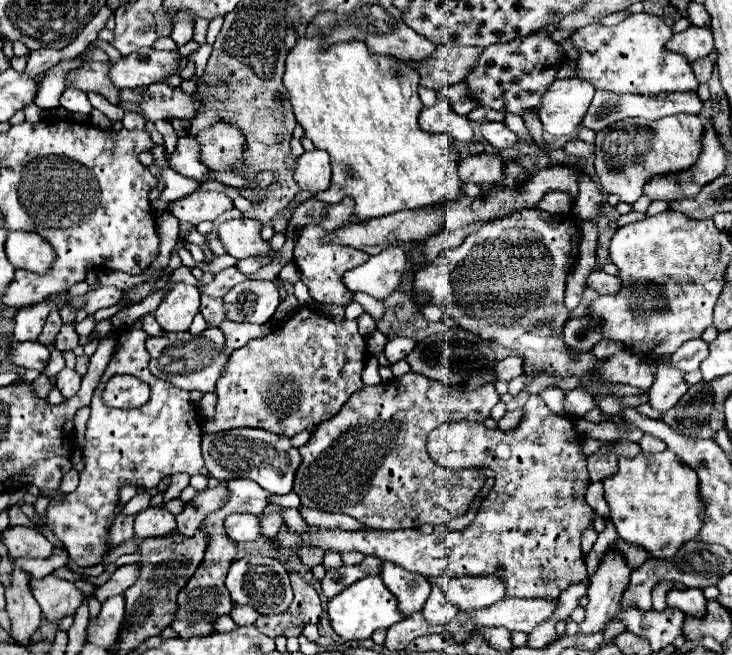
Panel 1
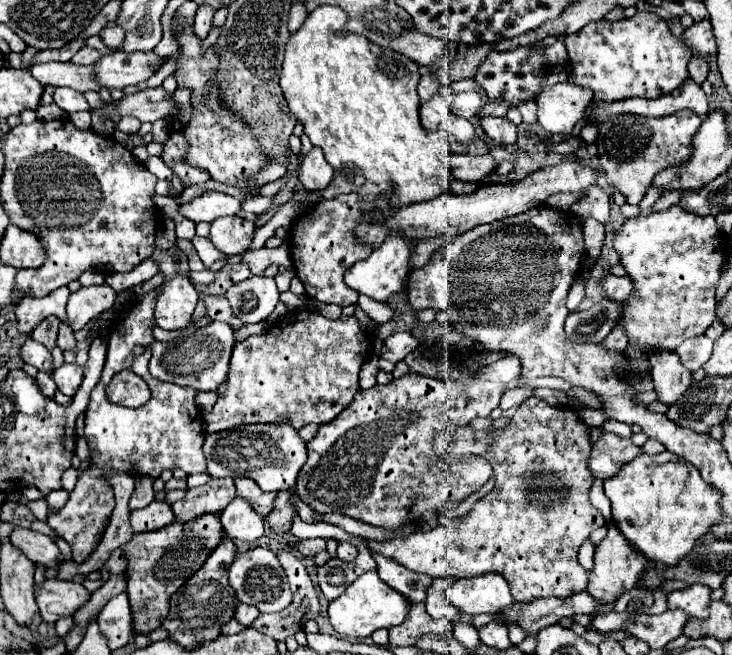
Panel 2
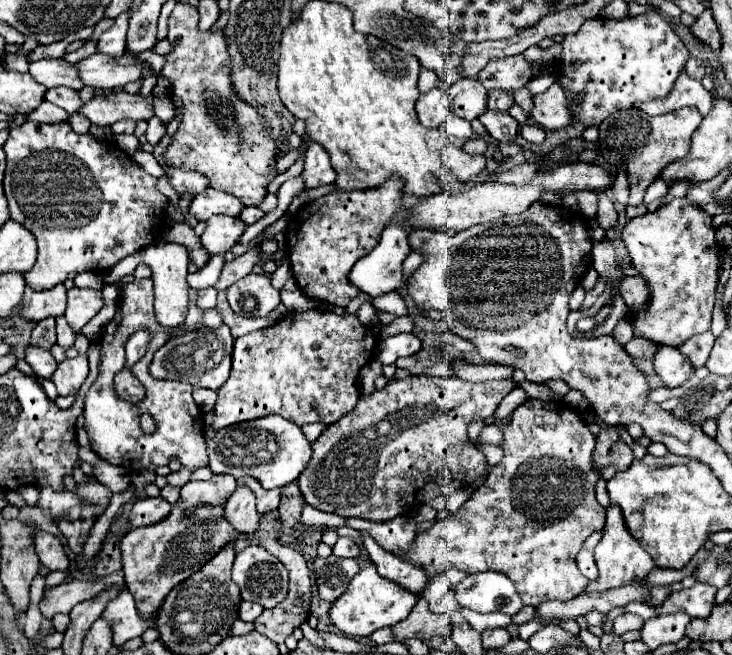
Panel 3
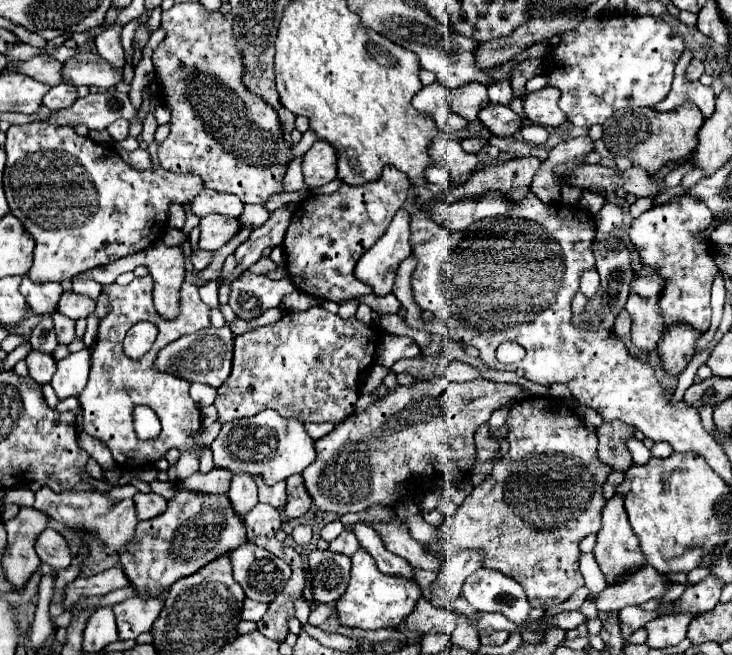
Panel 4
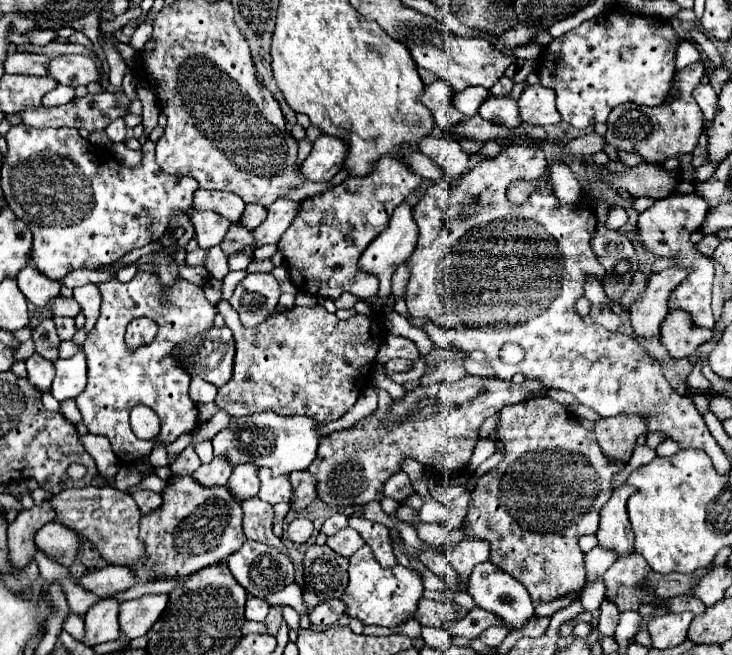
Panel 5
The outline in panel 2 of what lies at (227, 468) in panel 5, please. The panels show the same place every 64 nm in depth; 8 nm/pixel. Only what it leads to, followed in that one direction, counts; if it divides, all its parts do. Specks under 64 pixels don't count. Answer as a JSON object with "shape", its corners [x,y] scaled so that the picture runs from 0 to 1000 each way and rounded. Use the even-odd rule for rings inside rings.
{"shape":[[[298,730],[281,742],[260,745],[251,763],[235,769],[235,779],[240,794],[254,800],[276,785],[301,785],[314,769],[314,763],[320,763],[320,757],[320,736],[314,730]]]}

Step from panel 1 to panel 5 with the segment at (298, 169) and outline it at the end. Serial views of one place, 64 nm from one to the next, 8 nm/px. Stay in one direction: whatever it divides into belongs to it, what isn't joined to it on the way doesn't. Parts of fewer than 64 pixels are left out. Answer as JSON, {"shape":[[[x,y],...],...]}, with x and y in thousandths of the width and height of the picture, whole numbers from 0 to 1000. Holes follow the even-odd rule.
{"shape":[[[437,208],[415,244],[410,263],[423,278],[448,278],[473,241],[473,217],[459,208]]]}

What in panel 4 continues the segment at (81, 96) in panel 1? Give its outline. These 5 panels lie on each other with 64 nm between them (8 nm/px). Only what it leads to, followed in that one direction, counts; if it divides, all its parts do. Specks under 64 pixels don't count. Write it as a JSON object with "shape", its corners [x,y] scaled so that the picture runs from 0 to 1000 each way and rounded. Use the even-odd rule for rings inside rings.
{"shape":[[[79,128],[74,134],[68,134],[68,140],[60,147],[60,159],[71,168],[82,168],[82,165],[93,165],[104,156],[107,144],[104,144],[104,131],[98,128]]]}

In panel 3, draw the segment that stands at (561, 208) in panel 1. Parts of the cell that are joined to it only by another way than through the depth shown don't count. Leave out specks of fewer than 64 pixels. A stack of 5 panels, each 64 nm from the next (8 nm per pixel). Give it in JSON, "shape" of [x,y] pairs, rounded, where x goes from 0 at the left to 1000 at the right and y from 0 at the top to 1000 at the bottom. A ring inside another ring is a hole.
{"shape":[[[796,290],[787,293],[790,311],[796,324],[802,325],[802,331],[810,334],[816,321],[816,293],[807,290]]]}

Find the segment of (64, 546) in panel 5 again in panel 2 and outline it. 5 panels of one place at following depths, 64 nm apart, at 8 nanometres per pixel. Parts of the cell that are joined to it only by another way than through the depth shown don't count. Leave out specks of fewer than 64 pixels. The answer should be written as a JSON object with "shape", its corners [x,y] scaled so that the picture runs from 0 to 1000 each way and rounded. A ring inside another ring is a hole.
{"shape":[[[19,806],[14,815],[16,834],[22,834],[38,855],[60,864],[79,864],[82,840],[74,831],[68,818],[60,818],[55,812],[38,809],[38,806]]]}

